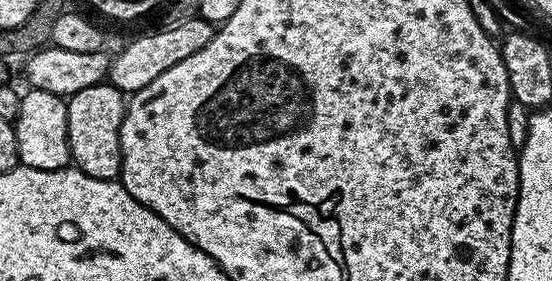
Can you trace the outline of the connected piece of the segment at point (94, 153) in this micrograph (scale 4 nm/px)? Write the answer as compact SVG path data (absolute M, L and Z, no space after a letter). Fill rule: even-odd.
M104 81L67 99L71 163L89 177L118 180L123 170L121 125L127 111L124 92Z

